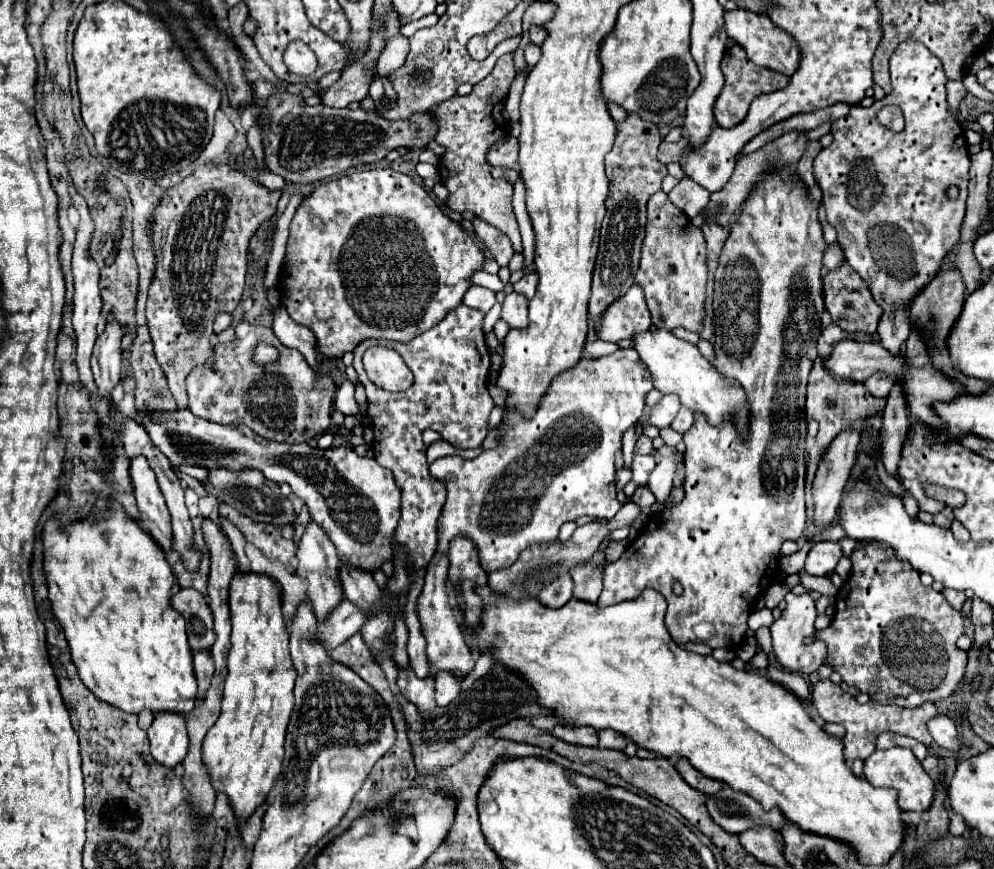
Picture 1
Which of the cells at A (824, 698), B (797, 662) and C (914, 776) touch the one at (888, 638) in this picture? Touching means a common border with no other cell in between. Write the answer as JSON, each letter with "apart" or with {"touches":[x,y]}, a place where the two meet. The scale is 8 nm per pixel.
{"A":{"touches":[902,706]},"B":{"touches":[824,644]},"C":"apart"}

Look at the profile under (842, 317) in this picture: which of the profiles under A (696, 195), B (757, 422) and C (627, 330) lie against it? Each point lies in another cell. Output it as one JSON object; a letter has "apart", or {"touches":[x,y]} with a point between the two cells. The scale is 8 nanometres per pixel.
{"A":"apart","B":{"touches":[822,290]},"C":"apart"}

